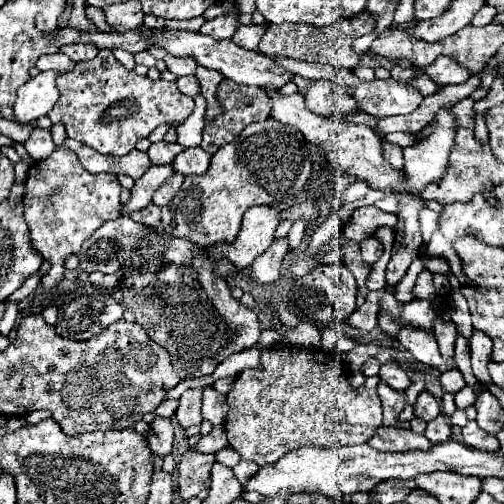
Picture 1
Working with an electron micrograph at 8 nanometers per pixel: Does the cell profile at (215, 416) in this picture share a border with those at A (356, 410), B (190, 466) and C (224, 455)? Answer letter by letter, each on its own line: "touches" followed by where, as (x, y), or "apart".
A: touches (228, 409)
B: apart
C: apart

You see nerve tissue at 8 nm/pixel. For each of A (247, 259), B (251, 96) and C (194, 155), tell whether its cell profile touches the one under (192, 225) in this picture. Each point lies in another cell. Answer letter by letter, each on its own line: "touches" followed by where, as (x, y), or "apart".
A: touches (240, 225)
B: touches (241, 133)
C: touches (201, 173)

